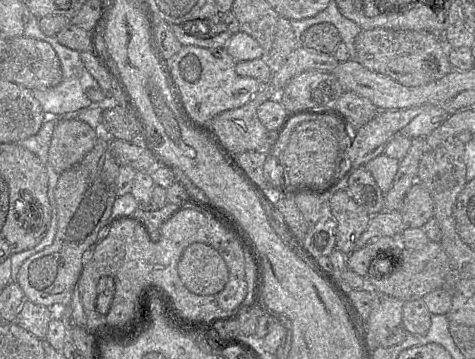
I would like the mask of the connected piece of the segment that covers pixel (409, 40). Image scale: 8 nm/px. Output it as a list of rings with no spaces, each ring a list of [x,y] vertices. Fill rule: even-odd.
[[[385,28],[362,30],[355,39],[355,60],[367,69],[388,76],[408,87],[425,85],[453,70],[447,49],[440,43],[437,34],[427,31]]]

